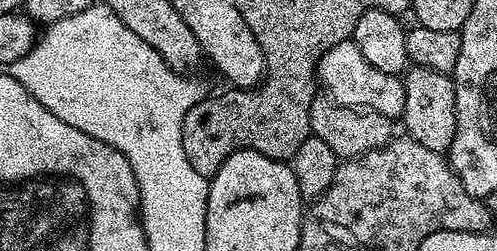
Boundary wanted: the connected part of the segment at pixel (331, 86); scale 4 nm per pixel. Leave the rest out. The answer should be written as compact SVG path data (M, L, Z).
M354 39L337 42L337 46L333 46L333 50L329 50L320 58L317 80L322 91L324 88L327 91L324 93L330 99L347 108L370 110L392 118L402 117L405 110L404 77L385 74L385 70L377 70L377 66L369 66L365 54L361 54L361 50L357 50Z

